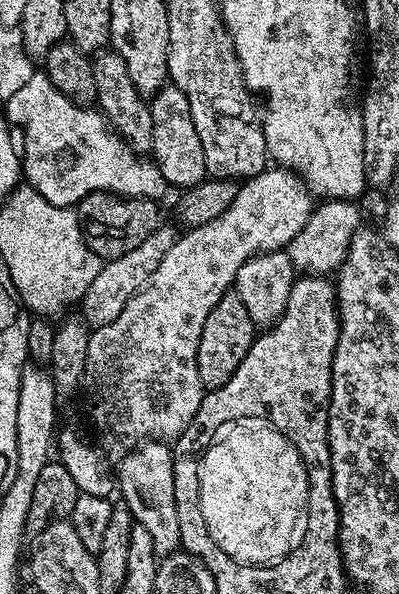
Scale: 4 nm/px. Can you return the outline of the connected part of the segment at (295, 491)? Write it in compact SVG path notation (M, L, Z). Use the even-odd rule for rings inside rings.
M262 417L231 423L211 441L199 459L198 501L205 525L212 540L241 564L265 566L277 563L299 546L307 534L309 493L310 483L307 482L306 467L299 452L270 420ZM232 536L268 536L270 540L258 542L250 548L232 550Z

